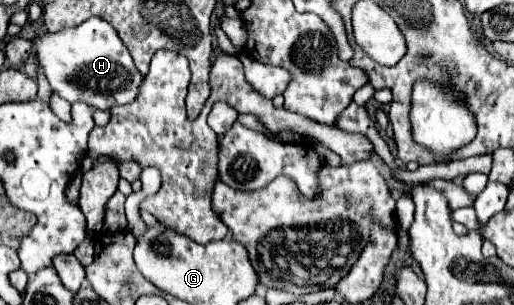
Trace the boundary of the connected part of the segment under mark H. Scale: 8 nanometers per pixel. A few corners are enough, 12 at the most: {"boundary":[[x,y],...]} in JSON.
{"boundary":[[90,17],[34,45],[52,91],[96,109],[132,103],[144,75]]}

